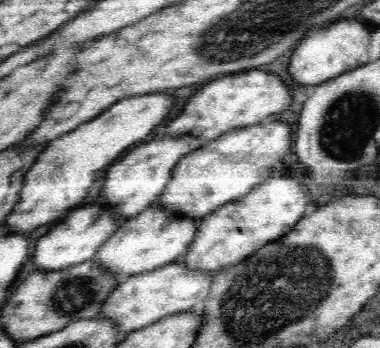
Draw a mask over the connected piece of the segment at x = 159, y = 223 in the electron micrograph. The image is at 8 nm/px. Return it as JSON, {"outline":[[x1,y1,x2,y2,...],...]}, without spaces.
{"outline":[[152,205,136,217,124,219,114,231,114,235,110,235,110,239,96,251,92,260,96,260,102,268,110,270,122,279,140,275,144,271,156,270,186,255,190,243,194,241,200,220,179,217,163,207]]}

